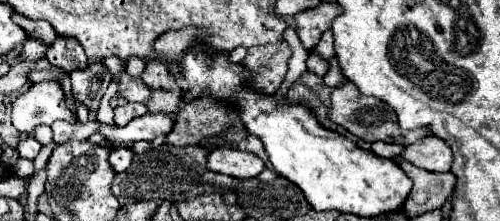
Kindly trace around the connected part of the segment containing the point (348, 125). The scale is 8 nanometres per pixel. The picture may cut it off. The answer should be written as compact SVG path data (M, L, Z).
M346 81L344 85L332 89L330 93L330 113L328 113L328 119L342 125L346 131L354 133L356 137L368 141L368 143L374 143L374 141L384 141L384 143L398 143L398 145L410 145L414 143L416 139L428 135L426 129L412 129L412 131L406 131L406 129L400 129L398 123L384 123L384 103L378 101L376 97L364 97L358 93L358 89L354 87L354 83Z

